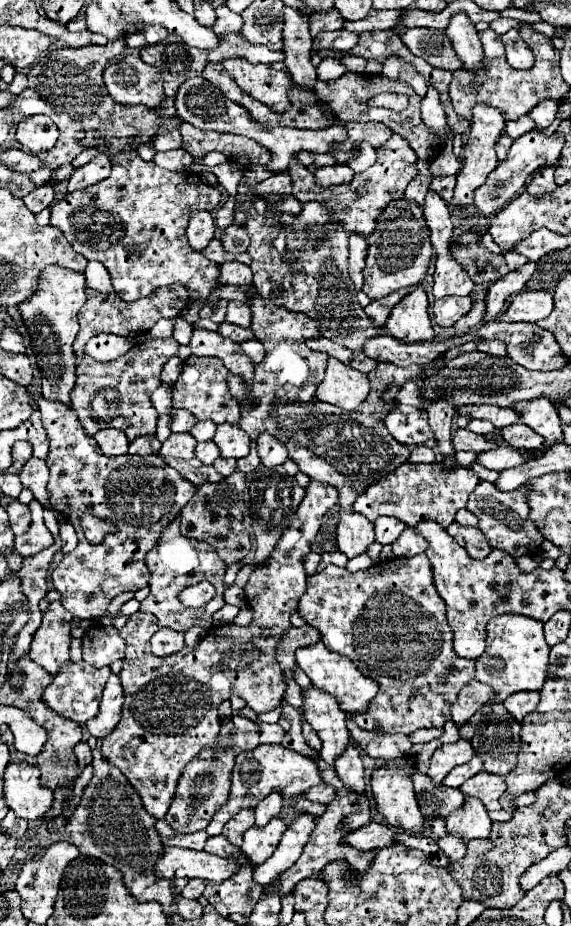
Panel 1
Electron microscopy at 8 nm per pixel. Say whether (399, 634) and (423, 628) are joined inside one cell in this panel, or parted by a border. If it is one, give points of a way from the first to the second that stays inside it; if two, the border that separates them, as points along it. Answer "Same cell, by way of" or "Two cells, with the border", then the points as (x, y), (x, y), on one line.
Same cell, by way of (410, 627)

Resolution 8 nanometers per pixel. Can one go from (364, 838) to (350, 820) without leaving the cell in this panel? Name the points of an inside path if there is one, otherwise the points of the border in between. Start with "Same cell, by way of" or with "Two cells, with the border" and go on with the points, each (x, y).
Two cells, with the border (372, 822), (369, 822), (367, 826), (363, 826), (360, 830), (347, 834), (344, 841), (346, 845), (354, 846), (354, 849), (376, 851)

